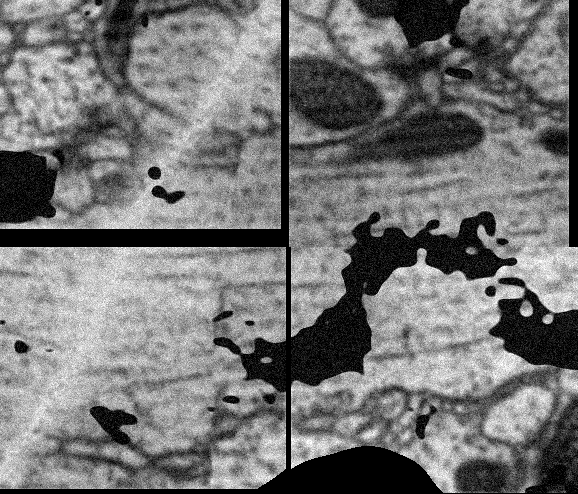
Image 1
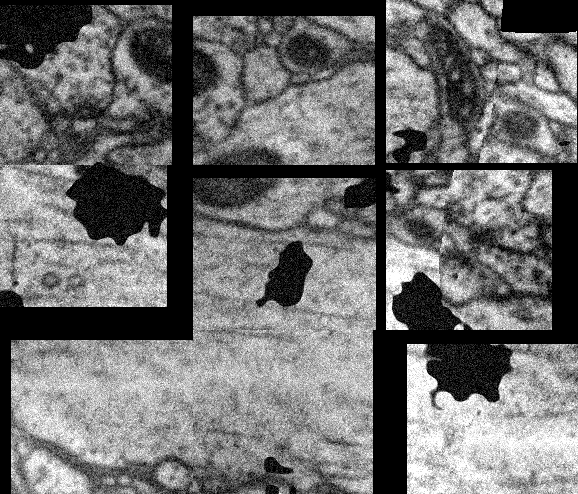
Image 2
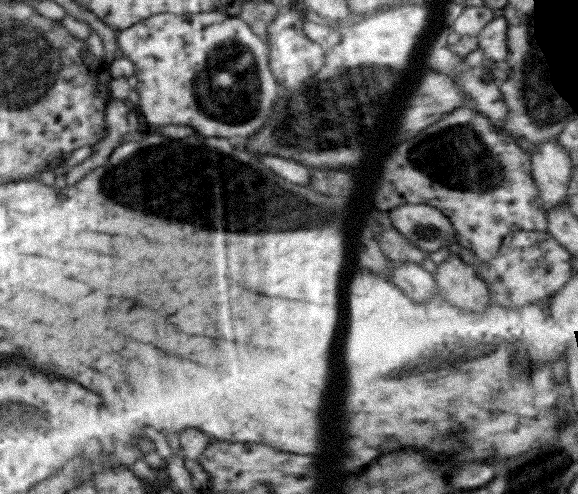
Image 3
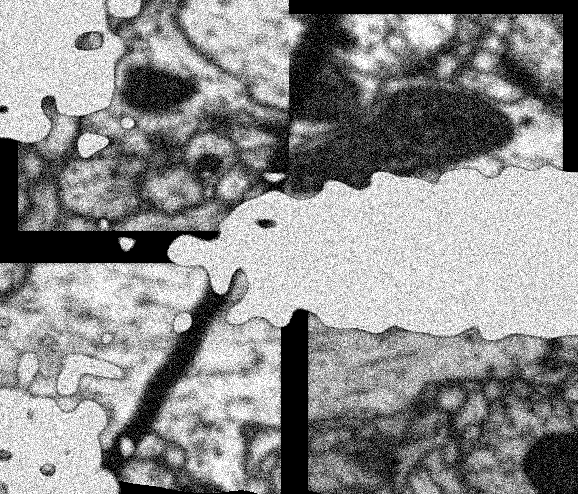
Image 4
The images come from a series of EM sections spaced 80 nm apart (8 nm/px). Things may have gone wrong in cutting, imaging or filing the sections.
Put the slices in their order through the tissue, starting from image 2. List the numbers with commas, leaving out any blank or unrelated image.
2, 1, 4, 3

